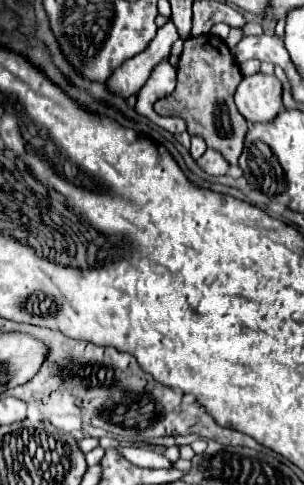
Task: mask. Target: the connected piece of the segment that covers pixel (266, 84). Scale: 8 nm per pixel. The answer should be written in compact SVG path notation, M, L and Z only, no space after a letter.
M254 73L240 81L234 101L246 121L272 121L282 111L282 83L276 75Z

